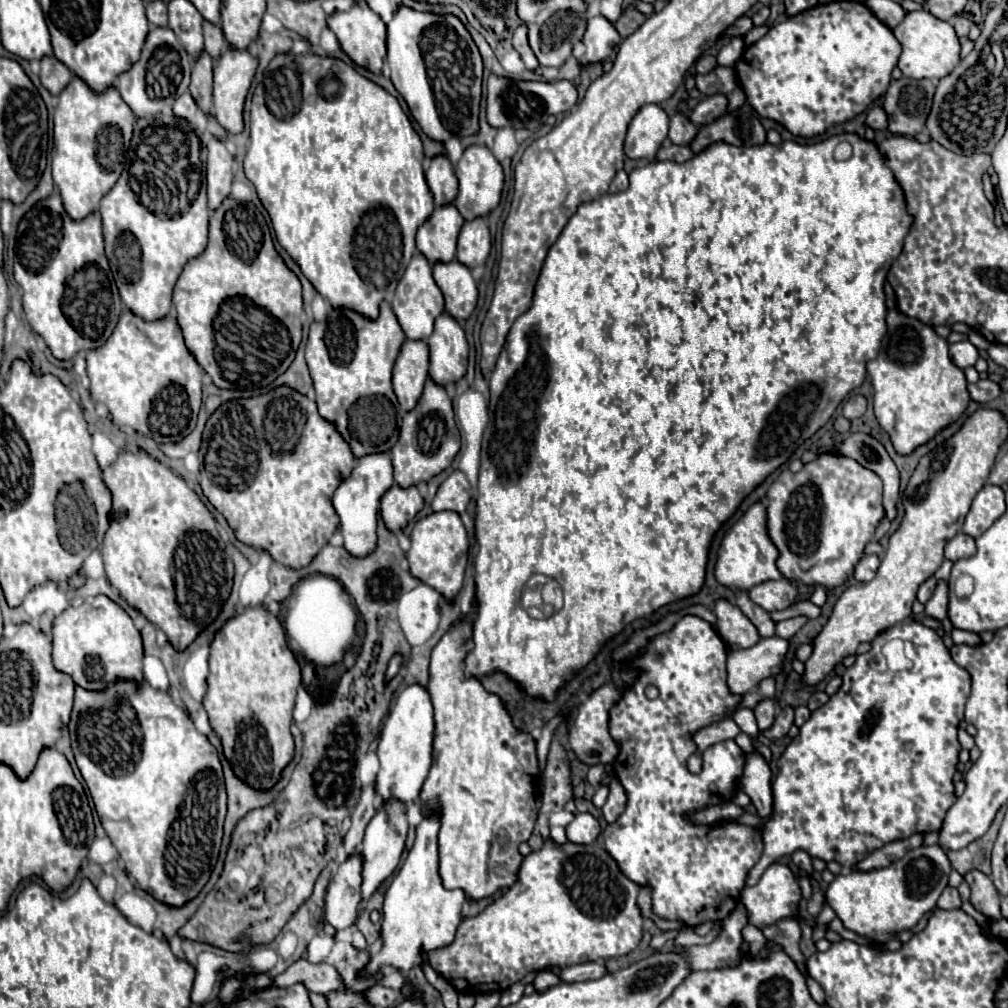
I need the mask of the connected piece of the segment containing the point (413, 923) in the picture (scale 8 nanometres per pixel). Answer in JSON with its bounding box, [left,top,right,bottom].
[360,816,464,978]

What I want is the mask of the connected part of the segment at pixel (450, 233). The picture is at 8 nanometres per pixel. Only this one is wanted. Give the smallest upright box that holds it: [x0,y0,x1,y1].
[416,204,464,264]

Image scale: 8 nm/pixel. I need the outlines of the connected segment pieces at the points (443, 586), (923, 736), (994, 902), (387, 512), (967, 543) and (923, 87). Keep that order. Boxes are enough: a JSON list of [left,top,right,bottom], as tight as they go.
[[406,512,468,600],[746,622,970,886],[964,870,1002,922],[380,484,424,532],[944,532,976,562],[884,78,934,136]]

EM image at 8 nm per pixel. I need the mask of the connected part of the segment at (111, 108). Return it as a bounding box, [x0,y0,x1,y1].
[52,76,136,220]

